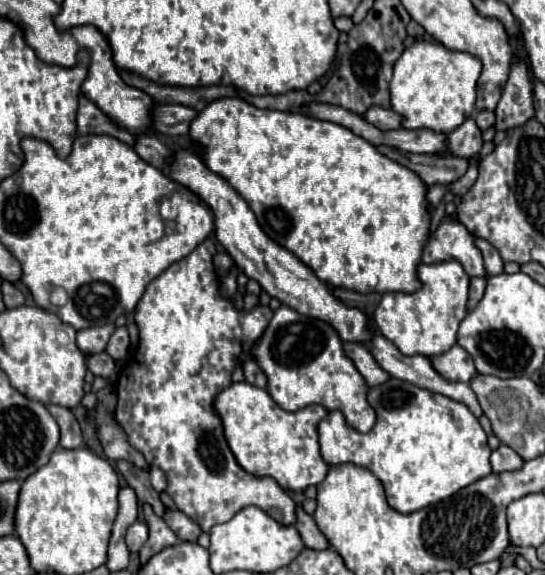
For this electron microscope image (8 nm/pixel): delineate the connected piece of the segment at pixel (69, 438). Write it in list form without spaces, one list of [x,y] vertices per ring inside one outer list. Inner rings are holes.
[[[47,404],[45,408],[53,414],[53,418],[57,420],[57,424],[61,428],[61,446],[63,448],[79,448],[83,442],[83,436],[81,436],[79,422],[71,414],[71,410],[65,406],[55,406],[55,404]]]

